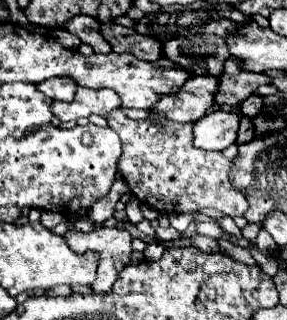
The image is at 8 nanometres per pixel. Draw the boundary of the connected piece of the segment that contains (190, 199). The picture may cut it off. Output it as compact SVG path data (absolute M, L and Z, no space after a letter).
M114 109L108 113L108 127L114 129L122 139L122 157L118 161L118 171L122 173L124 181L130 185L132 193L148 207L156 211L170 213L194 213L204 207L214 207L228 217L242 217L248 209L248 201L240 191L236 191L230 183L230 169L232 161L226 159L218 151L200 151L192 145L192 123L172 123L168 119L150 117L146 121L132 121L128 119L122 109Z

